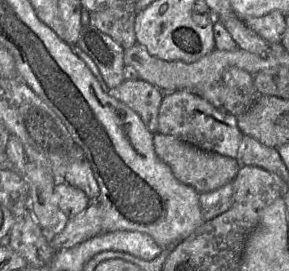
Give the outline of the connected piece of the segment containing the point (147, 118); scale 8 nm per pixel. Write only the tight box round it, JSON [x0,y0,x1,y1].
[108,78,164,134]

